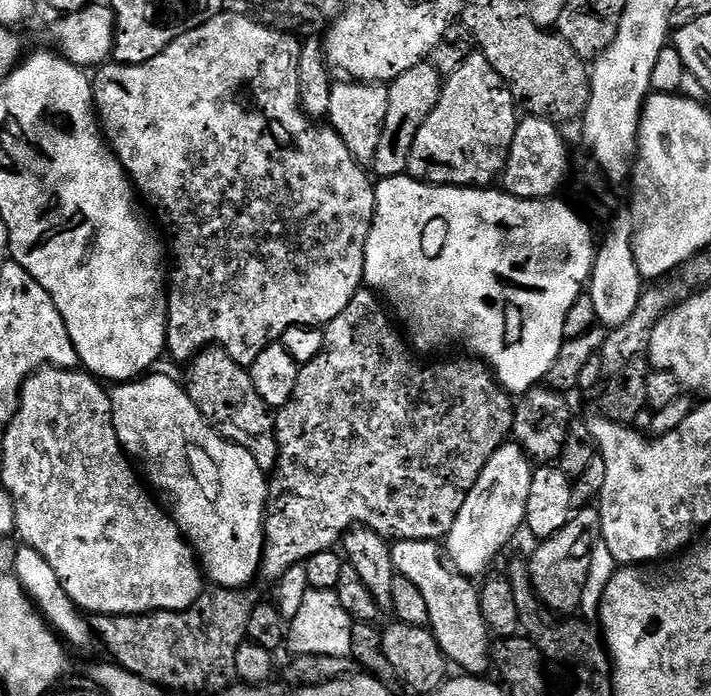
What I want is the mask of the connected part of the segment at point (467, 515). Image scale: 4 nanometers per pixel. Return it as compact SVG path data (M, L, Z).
M505 442L486 462L444 539L447 561L461 576L476 578L523 527L533 471L533 461L515 442Z

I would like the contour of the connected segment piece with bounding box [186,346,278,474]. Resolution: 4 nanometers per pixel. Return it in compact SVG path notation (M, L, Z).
M209 346L203 352L197 352L187 368L188 397L192 399L194 406L198 406L205 420L215 428L221 438L231 444L237 444L239 448L246 449L260 467L261 472L271 473L275 469L278 455L274 416L258 398L247 371L215 346Z

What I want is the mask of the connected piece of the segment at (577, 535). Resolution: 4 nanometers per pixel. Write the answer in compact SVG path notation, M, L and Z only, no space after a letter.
M587 506L579 509L569 520L566 526L562 526L562 530L558 530L558 534L554 534L550 538L539 541L532 552L532 557L526 560L526 571L528 574L528 582L532 585L533 592L536 593L537 601L541 605L544 604L552 612L561 612L559 615L564 618L571 617L572 612L584 600L584 583L588 577L588 565L590 557L593 555L594 547L592 543L597 543L600 535L600 513L595 507Z

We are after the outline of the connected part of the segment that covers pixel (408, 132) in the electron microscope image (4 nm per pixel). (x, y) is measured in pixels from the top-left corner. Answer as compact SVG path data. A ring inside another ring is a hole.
M429 63L419 64L417 68L406 70L406 74L402 74L394 81L387 85L388 105L386 106L386 114L383 124L380 126L380 137L376 146L376 152L373 153L370 161L370 168L373 173L377 172L377 177L387 178L389 176L403 176L408 167L408 155L412 149L412 142L416 137L422 122L426 120L430 114L430 110L434 108L438 98L440 97L440 89L442 87L442 76L435 67Z

